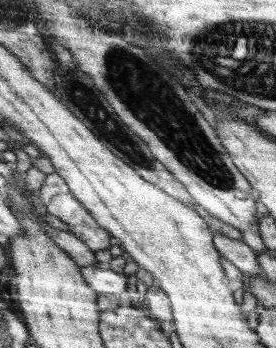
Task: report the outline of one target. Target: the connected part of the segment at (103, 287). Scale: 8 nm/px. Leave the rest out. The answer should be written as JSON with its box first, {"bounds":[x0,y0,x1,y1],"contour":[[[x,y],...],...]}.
{"bounds":[78,265,126,296],"contour":[[[78,265],[82,279],[93,287],[98,294],[126,296],[126,277],[122,273],[112,271],[108,266],[82,266]]]}

